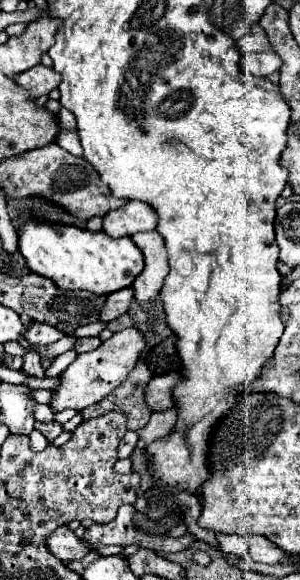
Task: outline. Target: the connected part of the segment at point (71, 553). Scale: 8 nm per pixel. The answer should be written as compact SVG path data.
M67 525L55 529L55 533L47 537L47 547L51 547L51 553L59 555L59 559L63 559L65 563L83 559L89 553L87 543L83 543L83 539L79 539L75 531L69 529Z

